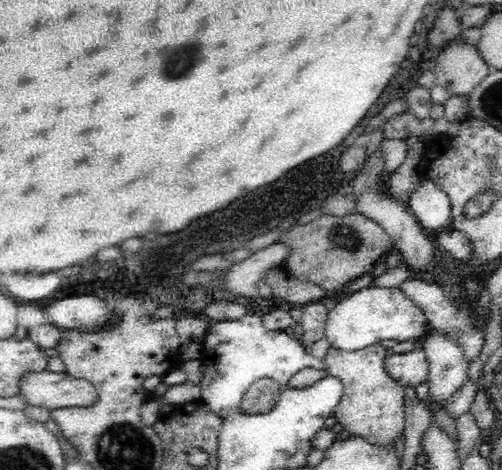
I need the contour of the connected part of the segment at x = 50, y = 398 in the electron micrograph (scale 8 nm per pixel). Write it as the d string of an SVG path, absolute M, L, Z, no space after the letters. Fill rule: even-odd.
M31 372L19 380L19 396L29 406L45 410L63 408L89 408L97 404L99 390L83 378L57 372Z

